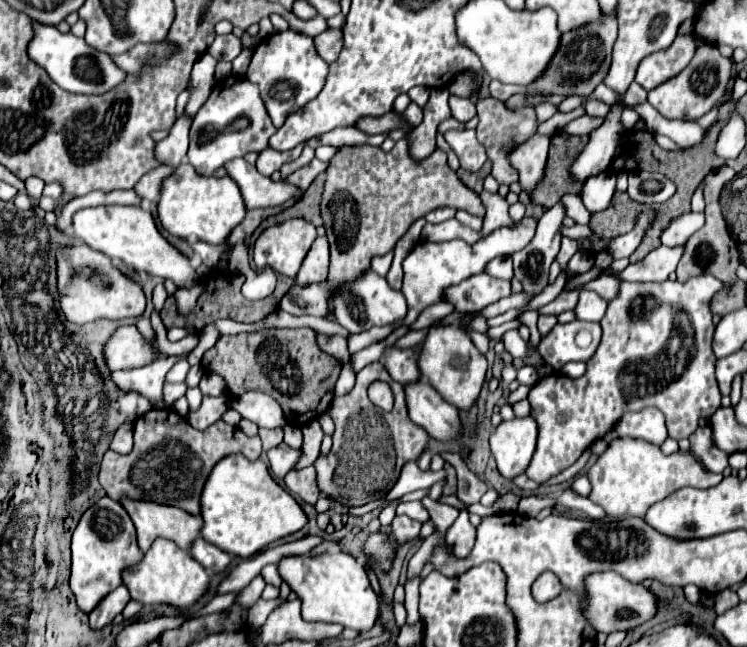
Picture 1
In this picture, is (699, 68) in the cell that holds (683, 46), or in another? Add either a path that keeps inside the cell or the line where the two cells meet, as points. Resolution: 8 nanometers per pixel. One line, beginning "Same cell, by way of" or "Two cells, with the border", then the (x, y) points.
Two cells, with the border (648, 91), (660, 86), (663, 82), (667, 82), (673, 76), (678, 76), (685, 68), (688, 68), (691, 60), (696, 56), (698, 47)

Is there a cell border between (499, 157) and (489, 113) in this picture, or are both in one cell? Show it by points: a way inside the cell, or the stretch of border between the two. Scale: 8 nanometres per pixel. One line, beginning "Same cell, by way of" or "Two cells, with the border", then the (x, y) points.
Same cell, by way of (498, 136)

